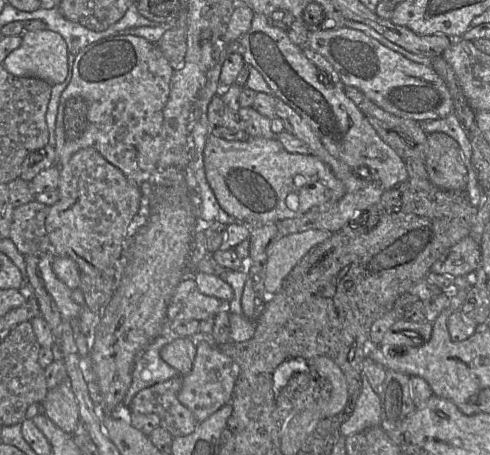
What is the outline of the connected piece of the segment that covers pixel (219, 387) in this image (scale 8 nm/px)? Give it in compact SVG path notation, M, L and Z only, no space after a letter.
M200 340L197 342L197 353L192 369L183 376L178 400L192 412L197 423L200 423L231 402L239 371L239 365L231 357L222 353L208 341Z

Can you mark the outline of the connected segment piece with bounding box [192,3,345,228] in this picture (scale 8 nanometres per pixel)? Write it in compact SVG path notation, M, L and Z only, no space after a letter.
M236 3L227 31L223 39L215 45L215 64L208 71L206 83L199 93L197 117L195 117L192 128L195 152L201 153L204 157L207 180L220 206L226 213L239 222L247 224L250 228L296 218L314 208L331 206L345 194L343 183L337 179L330 167L312 154L290 153L276 139L250 137L246 141L232 141L211 133L208 108L212 99L223 91L220 74L227 57L227 49L225 47L234 41L238 41L250 30L255 15L256 13L249 6Z

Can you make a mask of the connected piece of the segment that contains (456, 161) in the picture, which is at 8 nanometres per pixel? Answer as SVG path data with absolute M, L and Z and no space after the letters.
M443 132L427 135L425 156L430 182L443 190L466 190L468 170L458 142Z

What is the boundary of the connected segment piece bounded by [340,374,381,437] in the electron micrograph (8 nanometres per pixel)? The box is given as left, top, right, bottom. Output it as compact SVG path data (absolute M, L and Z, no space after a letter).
M362 374L362 388L351 416L341 425L340 432L348 437L367 428L380 426L381 400L369 383L368 378Z

